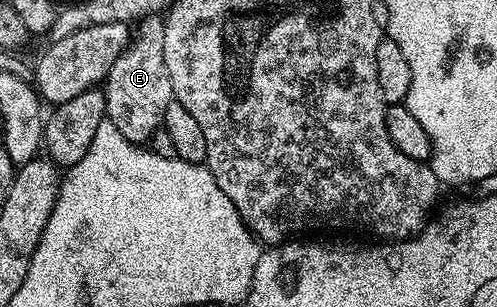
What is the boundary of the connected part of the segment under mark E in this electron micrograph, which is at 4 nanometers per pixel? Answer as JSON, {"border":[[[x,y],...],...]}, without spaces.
{"border":[[[149,41],[143,42],[142,45],[130,44],[129,48],[115,59],[114,66],[103,82],[103,92],[108,121],[115,123],[115,127],[119,127],[119,131],[127,140],[134,143],[148,142],[153,134],[162,128],[167,107],[175,99],[171,79],[167,75],[167,63],[163,63],[160,44],[153,42],[152,45]]]}

